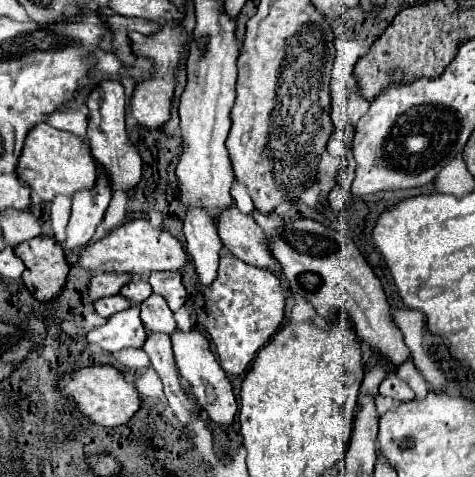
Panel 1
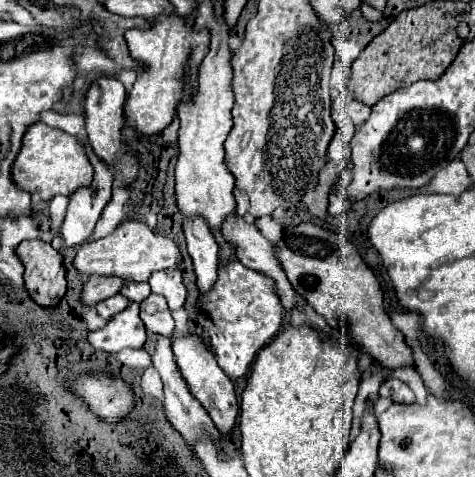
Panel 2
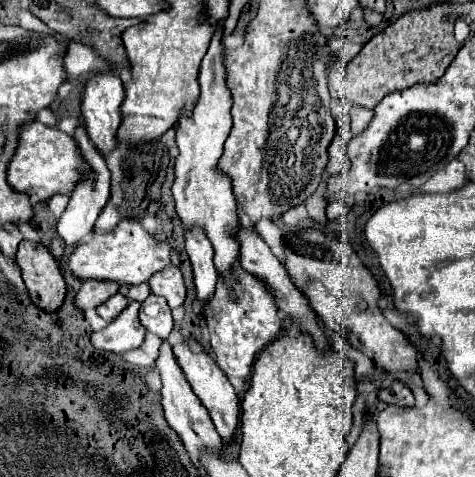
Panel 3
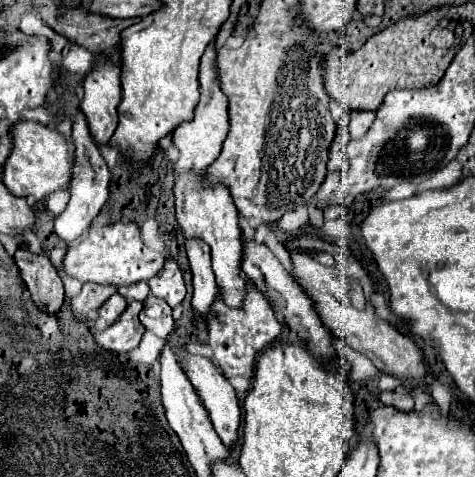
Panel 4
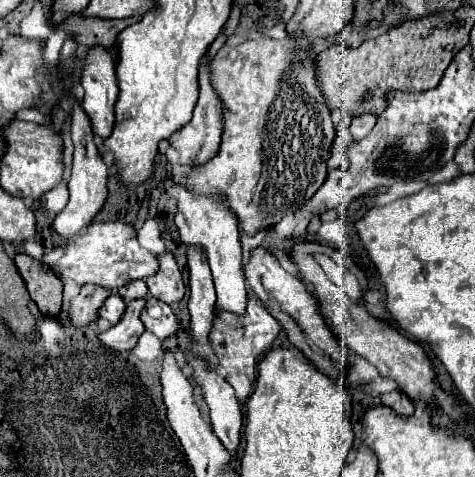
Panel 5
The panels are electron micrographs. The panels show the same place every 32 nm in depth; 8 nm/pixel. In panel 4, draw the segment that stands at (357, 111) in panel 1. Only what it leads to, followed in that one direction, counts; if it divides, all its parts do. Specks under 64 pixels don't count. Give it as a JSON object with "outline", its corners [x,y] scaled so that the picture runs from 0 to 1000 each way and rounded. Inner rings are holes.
{"outline":[[[741,235],[737,285],[741,285],[745,294],[762,289],[762,285],[779,273],[779,264],[783,264],[787,247],[792,247],[792,239],[787,239],[787,235]]]}

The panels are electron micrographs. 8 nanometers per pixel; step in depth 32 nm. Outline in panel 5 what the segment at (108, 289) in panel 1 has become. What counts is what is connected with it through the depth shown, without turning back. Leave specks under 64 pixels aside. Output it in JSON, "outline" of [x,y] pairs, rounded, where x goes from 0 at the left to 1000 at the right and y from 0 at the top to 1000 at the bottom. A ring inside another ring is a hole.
{"outline":[[[198,595],[173,600],[168,616],[147,629],[147,650],[143,650],[147,679],[156,688],[177,688],[185,679],[198,679],[206,667],[206,646],[227,625],[227,616],[232,612],[223,604],[202,604]]]}

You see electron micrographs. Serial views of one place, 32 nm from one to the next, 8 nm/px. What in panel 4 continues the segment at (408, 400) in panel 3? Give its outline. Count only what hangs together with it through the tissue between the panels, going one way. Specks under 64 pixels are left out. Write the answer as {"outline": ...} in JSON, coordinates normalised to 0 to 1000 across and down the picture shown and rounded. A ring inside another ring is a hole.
{"outline":[[[834,809],[825,822],[804,822],[800,843],[817,847],[817,851],[829,851],[834,860],[846,860],[846,864],[867,864],[872,860],[872,839],[867,839],[863,822],[855,822],[851,809]]]}

